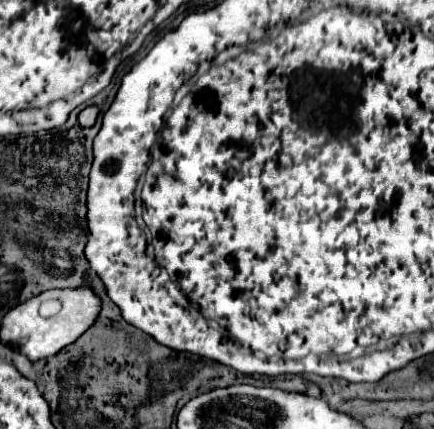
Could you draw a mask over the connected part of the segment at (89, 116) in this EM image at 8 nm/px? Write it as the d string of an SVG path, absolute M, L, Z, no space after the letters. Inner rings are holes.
M88 106L88 108L84 108L80 114L78 114L78 122L80 122L80 126L92 126L94 122L96 122L96 118L98 118L98 106Z

